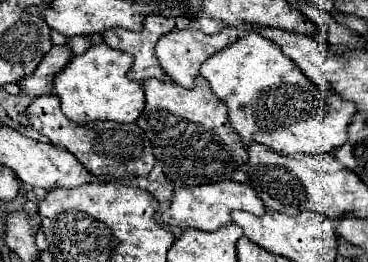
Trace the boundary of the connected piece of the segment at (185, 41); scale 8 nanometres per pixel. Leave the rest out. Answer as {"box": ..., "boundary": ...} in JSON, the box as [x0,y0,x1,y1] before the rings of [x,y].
{"box":[157,27,245,89],"boundary":[[[225,27],[221,33],[217,35],[205,35],[199,29],[183,29],[183,31],[175,31],[175,33],[167,33],[159,39],[157,43],[157,59],[161,63],[161,67],[165,69],[165,73],[169,77],[173,77],[173,81],[185,89],[193,87],[195,77],[199,75],[199,69],[203,65],[203,61],[207,61],[211,57],[211,53],[221,51],[223,47],[233,45],[235,41],[239,41],[245,35],[243,29],[235,29],[235,27]]]}

